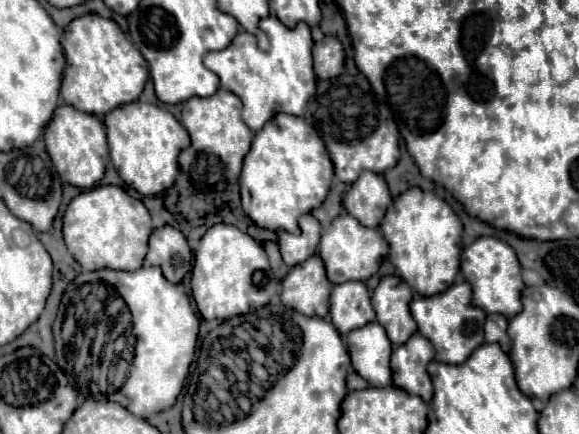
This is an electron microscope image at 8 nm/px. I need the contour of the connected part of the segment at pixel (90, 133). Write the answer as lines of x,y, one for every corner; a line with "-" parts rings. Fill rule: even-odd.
61,104
55,108
51,120
47,122
43,140
51,156
51,162
57,168
63,182
69,182
79,188
93,188
103,178
105,164
109,160
109,150
107,150
105,126
97,116

